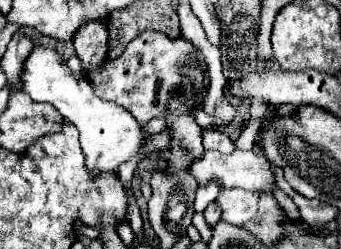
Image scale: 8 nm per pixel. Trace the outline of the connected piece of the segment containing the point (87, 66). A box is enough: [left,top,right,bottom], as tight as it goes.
[73,25,107,75]

